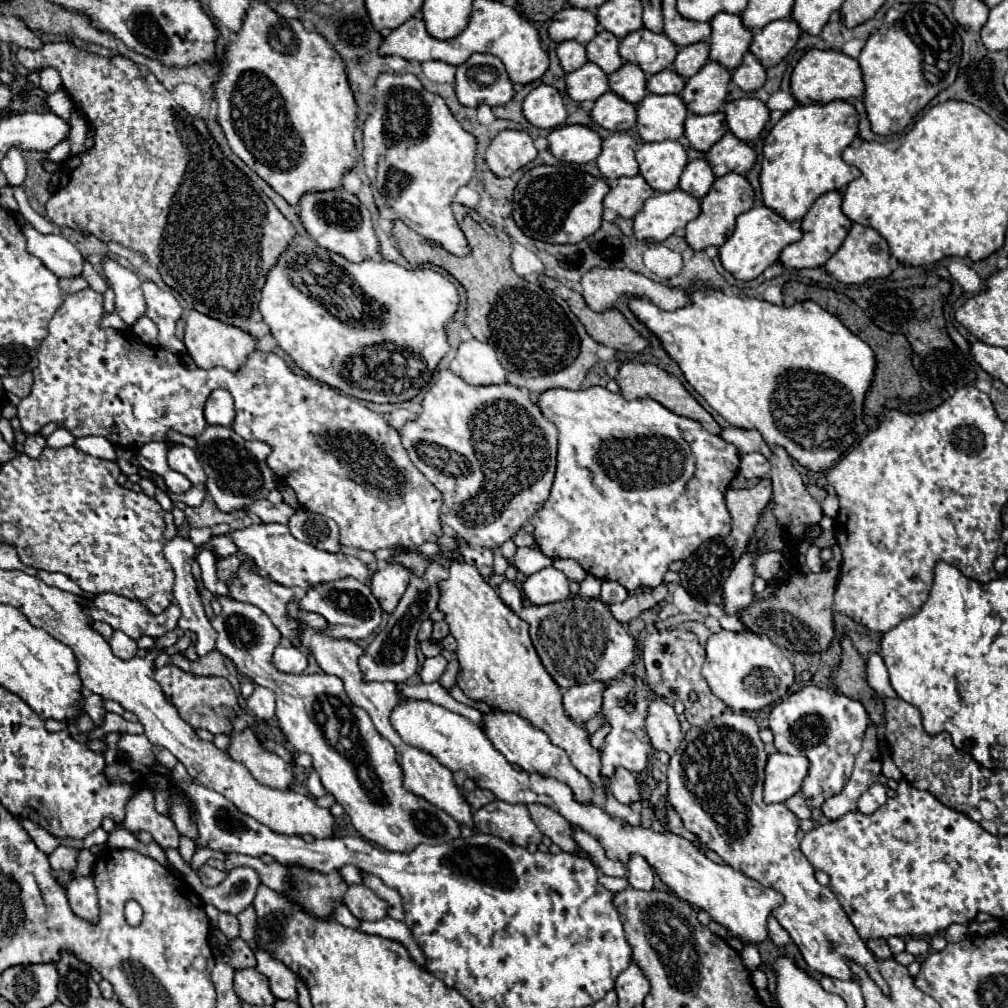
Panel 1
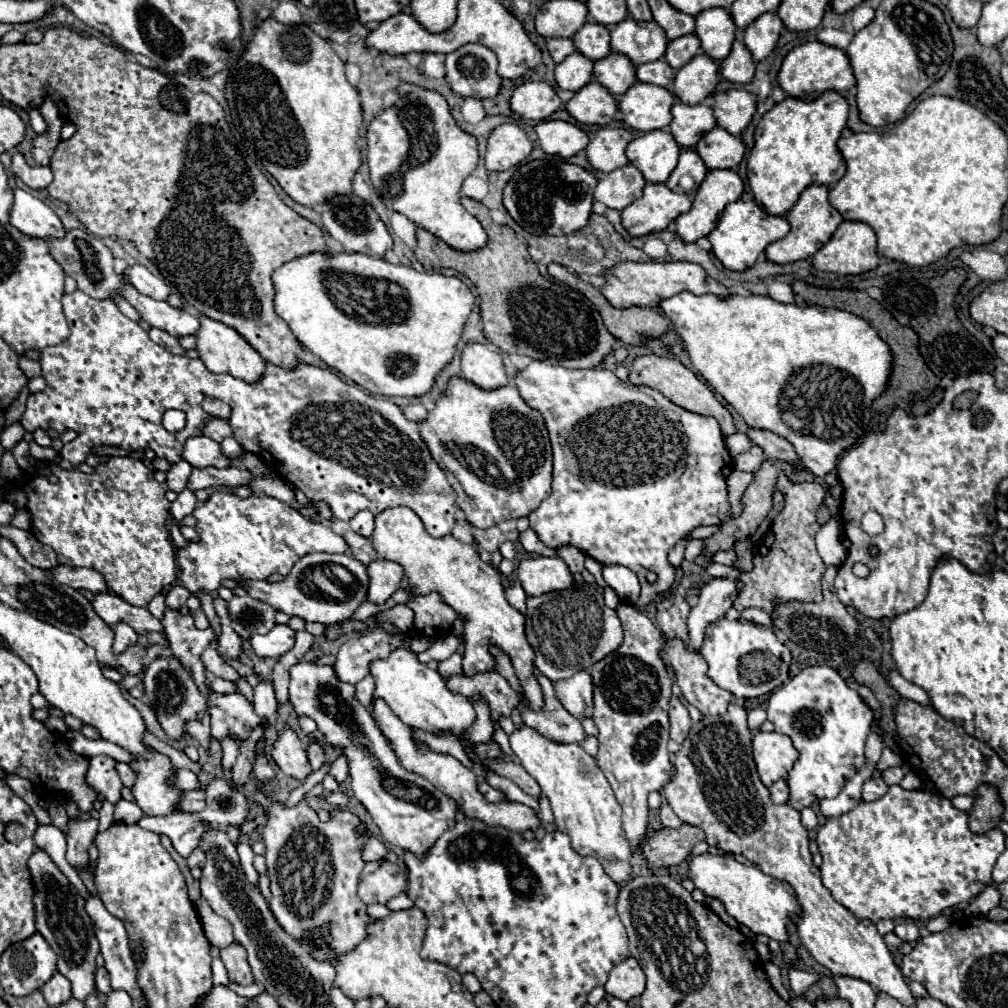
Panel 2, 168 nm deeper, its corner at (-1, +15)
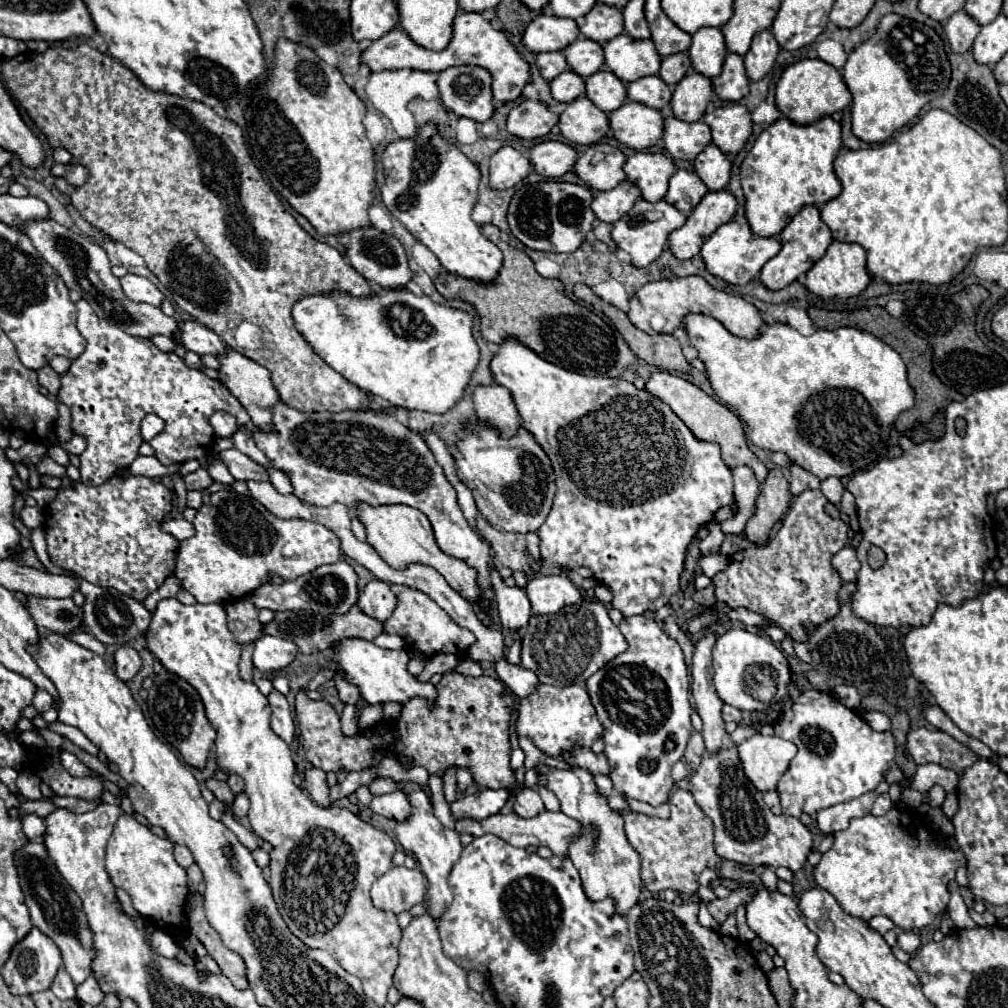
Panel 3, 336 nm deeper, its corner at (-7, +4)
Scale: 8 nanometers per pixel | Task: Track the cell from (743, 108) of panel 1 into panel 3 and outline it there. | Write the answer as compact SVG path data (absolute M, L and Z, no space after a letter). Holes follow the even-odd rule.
M743 105L717 107L703 117L711 129L711 143L719 147L725 155L737 155L751 135L751 115Z

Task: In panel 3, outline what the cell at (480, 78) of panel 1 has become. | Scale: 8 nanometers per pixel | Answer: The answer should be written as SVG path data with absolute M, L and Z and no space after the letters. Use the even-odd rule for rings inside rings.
M449 67L439 73L437 79L439 99L459 117L483 123L491 119L493 95L491 95L491 75L483 67Z

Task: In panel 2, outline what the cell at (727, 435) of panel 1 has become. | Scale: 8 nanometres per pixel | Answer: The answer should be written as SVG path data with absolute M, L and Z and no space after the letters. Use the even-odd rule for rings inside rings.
M749 428L745 434L749 436L749 440L753 444L757 444L757 446L761 446L765 450L765 458L799 462L799 456L795 454L793 446L785 438L769 432L769 430L757 430L757 428Z

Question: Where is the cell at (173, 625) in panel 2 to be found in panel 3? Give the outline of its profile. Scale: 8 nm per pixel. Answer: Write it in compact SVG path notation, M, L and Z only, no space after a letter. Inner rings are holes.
M171 597L159 601L151 615L153 619L145 635L147 649L161 661L167 671L191 683L201 695L207 719L217 731L215 755L219 769L243 777L245 793L251 801L251 829L255 835L273 845L269 885L273 889L273 899L281 917L295 937L299 937L307 947L329 951L347 973L353 973L363 981L363 991L367 997L379 1005L385 1005L387 991L393 985L395 967L399 965L397 947L401 941L401 927L393 911L377 909L371 903L369 891L373 881L393 867L391 859L397 851L393 839L345 807L319 807L301 787L293 783L295 763L291 749L269 727L271 707L267 697L257 689L253 681L243 681L239 677L241 645L227 627L227 615L221 603L183 605L177 597Z

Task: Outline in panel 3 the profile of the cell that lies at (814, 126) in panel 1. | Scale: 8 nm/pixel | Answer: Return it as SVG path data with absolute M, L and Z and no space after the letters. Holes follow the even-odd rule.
M781 117L769 125L753 143L741 163L741 187L745 193L745 215L751 231L775 237L803 207L823 207L841 193L833 159L841 149L841 125L823 117L811 125L795 125Z

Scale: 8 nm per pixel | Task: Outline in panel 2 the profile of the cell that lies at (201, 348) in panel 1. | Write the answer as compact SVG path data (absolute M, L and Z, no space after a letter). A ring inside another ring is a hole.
M199 316L199 322L201 326L195 334L197 336L195 350L199 352L199 358L211 372L227 372L245 382L257 382L261 378L265 370L265 360L235 328L229 328L227 324L221 324L209 316Z

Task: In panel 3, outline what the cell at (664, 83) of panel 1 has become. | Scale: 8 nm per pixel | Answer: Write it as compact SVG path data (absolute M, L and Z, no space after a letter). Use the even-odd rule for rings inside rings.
M649 75L649 77L641 77L633 83L629 83L627 97L631 101L647 105L651 109L663 109L671 101L671 89L657 75Z

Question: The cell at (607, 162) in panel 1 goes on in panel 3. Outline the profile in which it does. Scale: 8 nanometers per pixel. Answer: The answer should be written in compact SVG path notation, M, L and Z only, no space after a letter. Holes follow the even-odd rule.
M597 143L587 147L579 155L573 171L587 187L595 191L609 191L625 179L623 163L625 155L621 153L621 149L607 143Z

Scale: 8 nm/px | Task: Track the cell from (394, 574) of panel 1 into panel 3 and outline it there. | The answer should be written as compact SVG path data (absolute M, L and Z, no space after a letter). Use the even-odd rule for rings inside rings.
M373 579L365 585L365 589L359 593L359 603L357 603L357 607L365 615L369 615L381 623L391 617L395 605L397 605L397 599L391 593L389 585L379 579Z

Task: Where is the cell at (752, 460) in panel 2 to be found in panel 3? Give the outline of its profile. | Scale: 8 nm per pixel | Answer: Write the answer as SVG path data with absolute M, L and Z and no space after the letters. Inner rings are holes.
M741 465L733 469L735 479L735 499L733 499L733 515L731 521L723 521L721 527L725 533L743 533L745 523L755 513L755 501L759 495L759 483L751 467Z

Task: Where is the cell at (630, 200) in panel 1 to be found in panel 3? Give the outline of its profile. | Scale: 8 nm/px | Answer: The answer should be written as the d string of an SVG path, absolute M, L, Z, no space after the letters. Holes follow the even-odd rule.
M625 179L611 191L593 191L591 209L599 221L615 223L633 207L633 203L639 197L641 191L631 181Z

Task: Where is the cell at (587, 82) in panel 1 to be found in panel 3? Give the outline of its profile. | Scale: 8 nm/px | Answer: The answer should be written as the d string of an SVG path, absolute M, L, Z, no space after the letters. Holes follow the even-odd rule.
M563 71L559 77L555 77L549 83L549 89L551 89L551 97L555 101L571 103L585 93L585 81L573 71Z

